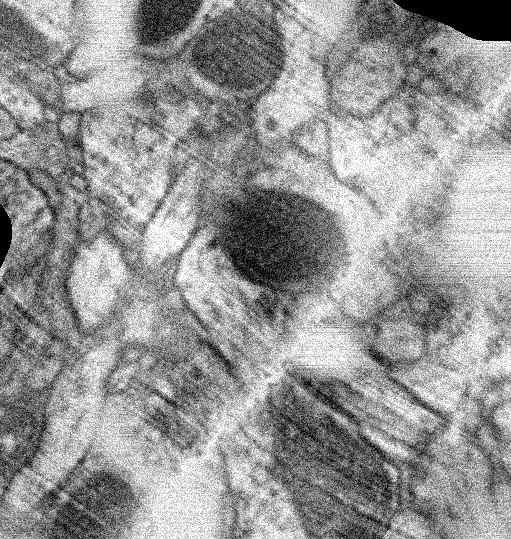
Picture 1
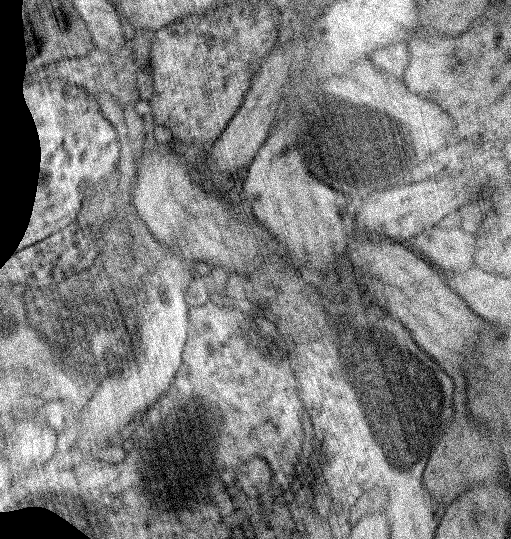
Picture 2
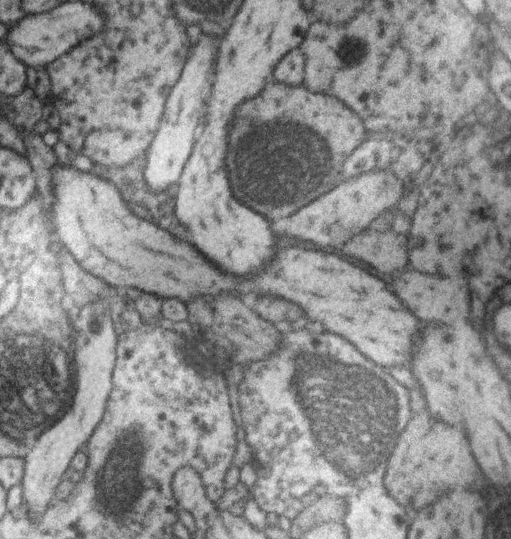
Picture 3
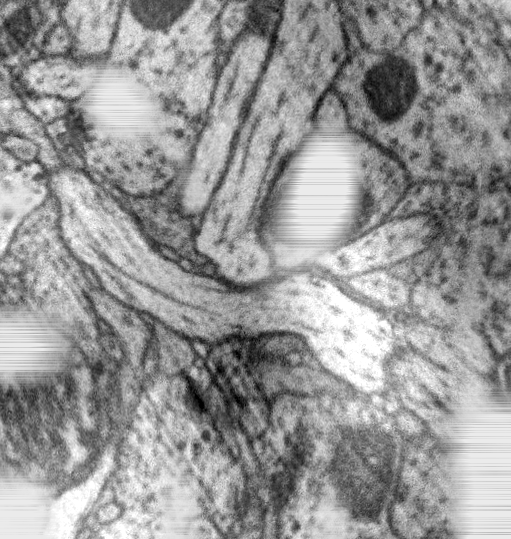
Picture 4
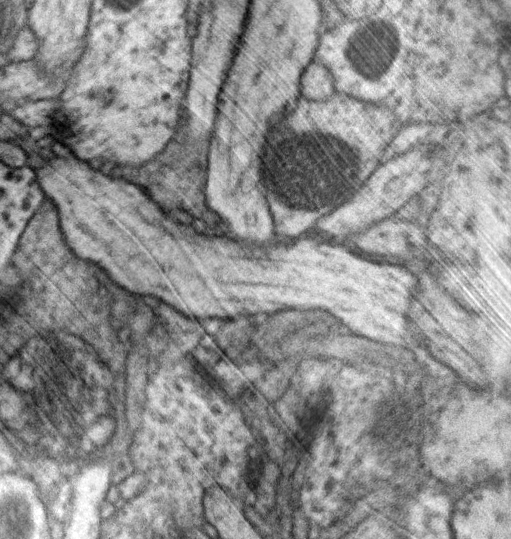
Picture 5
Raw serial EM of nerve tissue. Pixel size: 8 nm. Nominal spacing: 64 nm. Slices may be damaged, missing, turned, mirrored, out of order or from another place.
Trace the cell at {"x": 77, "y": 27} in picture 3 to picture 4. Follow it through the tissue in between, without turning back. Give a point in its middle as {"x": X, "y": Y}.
{"x": 65, "y": 77}

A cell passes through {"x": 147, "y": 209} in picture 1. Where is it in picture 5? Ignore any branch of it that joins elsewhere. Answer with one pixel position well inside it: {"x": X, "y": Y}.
{"x": 119, "y": 106}

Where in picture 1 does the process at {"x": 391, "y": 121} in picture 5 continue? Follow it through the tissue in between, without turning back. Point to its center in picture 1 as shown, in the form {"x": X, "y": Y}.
{"x": 289, "y": 217}

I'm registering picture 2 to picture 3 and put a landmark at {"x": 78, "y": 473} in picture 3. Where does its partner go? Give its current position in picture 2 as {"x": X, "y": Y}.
{"x": 132, "y": 442}

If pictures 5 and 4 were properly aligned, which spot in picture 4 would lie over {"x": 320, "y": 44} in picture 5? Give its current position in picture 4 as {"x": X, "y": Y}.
{"x": 338, "y": 72}

